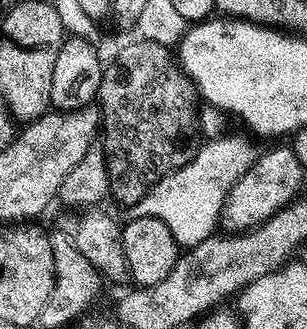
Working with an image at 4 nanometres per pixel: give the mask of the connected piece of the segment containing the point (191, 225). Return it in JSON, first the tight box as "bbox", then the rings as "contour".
{"bbox":[127,135,258,249],"contour":[[[230,135],[205,140],[200,149],[178,171],[166,175],[145,195],[142,200],[127,206],[127,220],[153,217],[162,219],[170,227],[177,245],[184,249],[193,249],[202,239],[213,236],[220,225],[220,212],[224,209],[224,200],[232,185],[247,171],[258,156],[257,150],[242,141],[235,141]]]}

